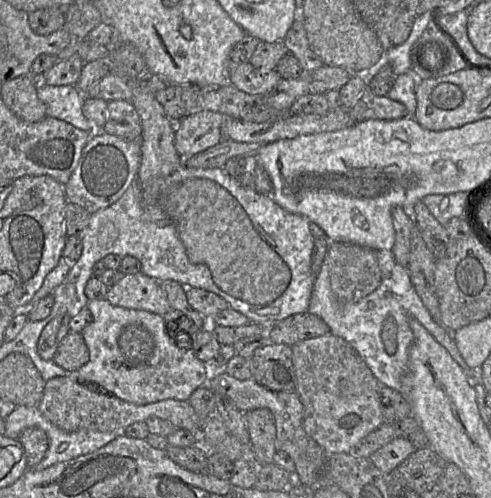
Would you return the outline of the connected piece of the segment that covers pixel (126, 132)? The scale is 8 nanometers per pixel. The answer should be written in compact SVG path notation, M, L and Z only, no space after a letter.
M115 100L107 104L108 120L102 131L117 136L125 141L140 140L141 122L140 117L130 101Z

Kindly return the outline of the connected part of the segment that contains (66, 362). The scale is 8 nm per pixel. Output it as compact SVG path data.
M69 331L59 342L52 360L67 372L73 372L89 360L89 350L80 332Z

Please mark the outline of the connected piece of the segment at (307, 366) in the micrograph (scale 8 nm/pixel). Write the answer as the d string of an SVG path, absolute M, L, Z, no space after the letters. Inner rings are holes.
M333 334L305 339L291 347L296 392L303 404L303 427L306 433L328 456L349 453L384 422L380 409L382 385L356 351Z

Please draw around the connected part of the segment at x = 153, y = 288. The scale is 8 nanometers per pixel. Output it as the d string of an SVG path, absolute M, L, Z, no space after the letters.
M125 274L108 289L106 298L114 306L144 310L163 316L171 307L160 282L143 274Z

